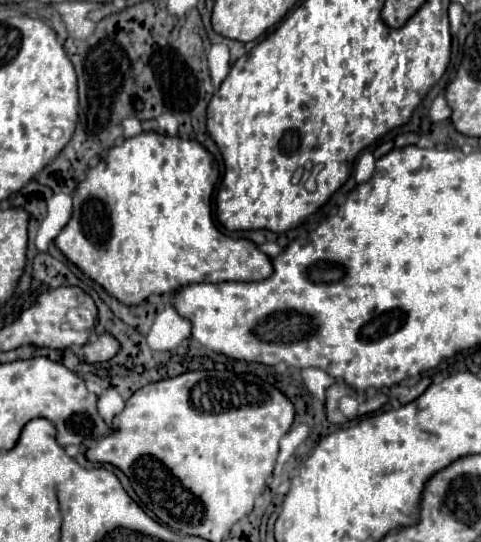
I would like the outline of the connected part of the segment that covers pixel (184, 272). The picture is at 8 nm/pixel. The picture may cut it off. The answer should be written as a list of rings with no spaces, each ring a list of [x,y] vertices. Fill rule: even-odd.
[[[141,133],[137,137],[125,139],[123,145],[109,149],[107,157],[103,157],[97,167],[89,169],[85,181],[79,183],[77,191],[73,193],[73,217],[63,227],[59,237],[55,239],[55,245],[89,279],[99,283],[111,297],[119,299],[125,305],[141,305],[151,295],[175,293],[177,289],[181,289],[185,285],[191,285],[191,283],[203,283],[203,281],[211,281],[211,283],[219,283],[219,281],[263,281],[263,279],[271,277],[271,273],[273,273],[271,259],[253,241],[249,241],[249,239],[231,239],[231,237],[221,233],[214,224],[211,198],[220,181],[221,175],[219,173],[215,157],[205,147],[201,147],[197,141],[181,141],[179,137],[157,135],[157,133]]]

